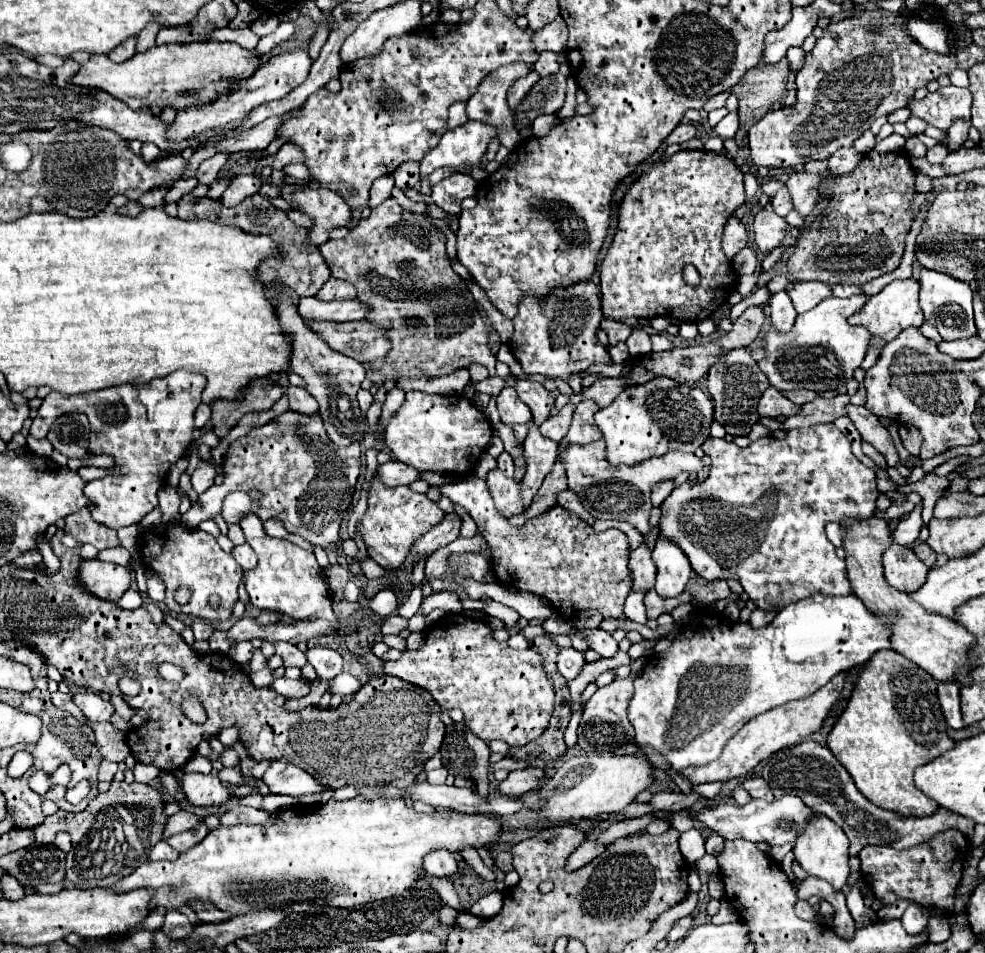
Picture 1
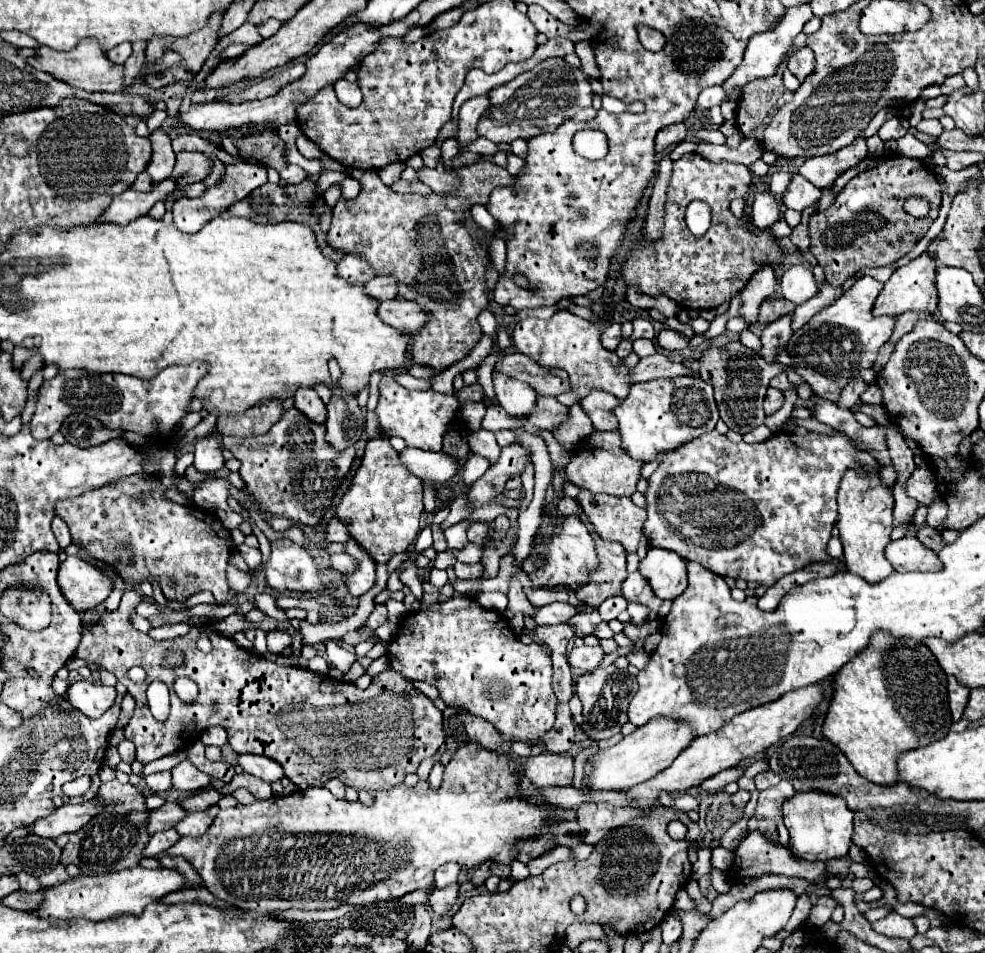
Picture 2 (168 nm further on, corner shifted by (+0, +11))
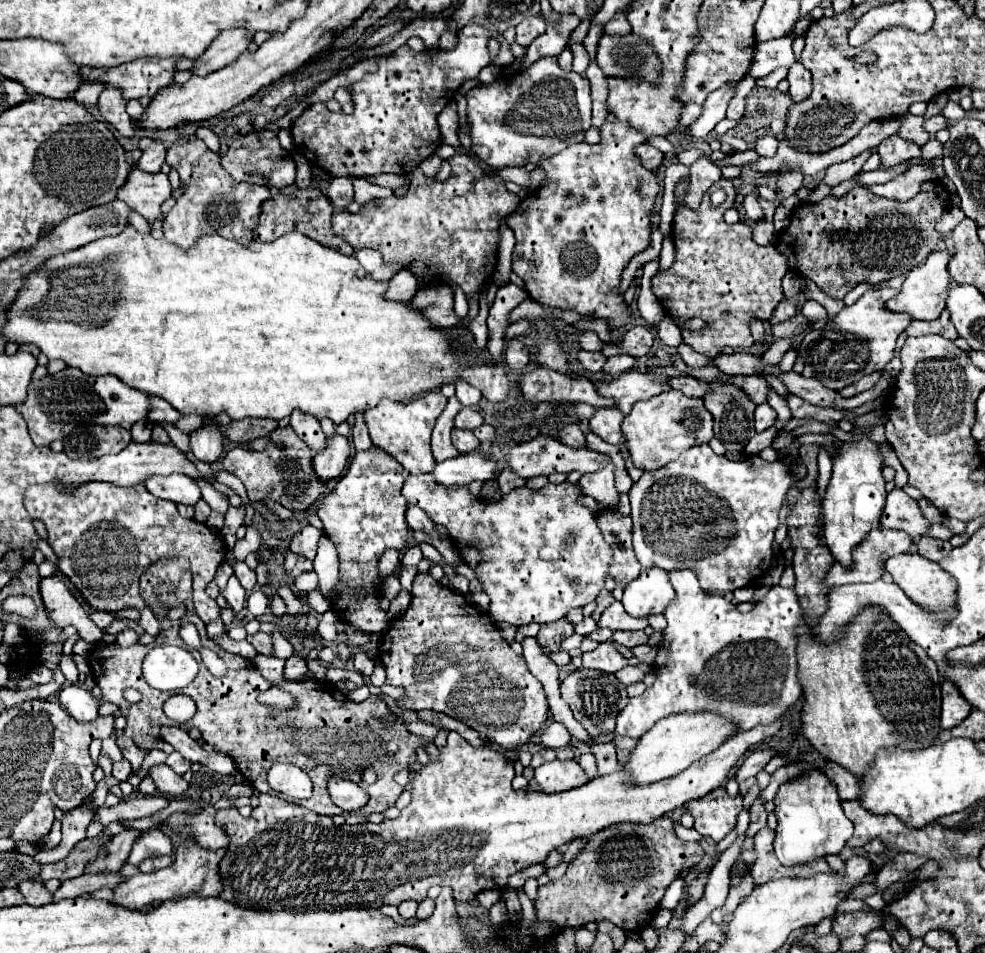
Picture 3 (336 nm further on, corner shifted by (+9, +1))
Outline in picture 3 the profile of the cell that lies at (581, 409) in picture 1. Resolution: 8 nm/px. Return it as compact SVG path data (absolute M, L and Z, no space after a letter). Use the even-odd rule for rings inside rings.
M600 407L590 417L588 423L590 423L590 431L596 433L602 441L612 443L612 445L620 445L620 443L624 443L622 431L620 431L622 419L624 419L624 415L616 407Z

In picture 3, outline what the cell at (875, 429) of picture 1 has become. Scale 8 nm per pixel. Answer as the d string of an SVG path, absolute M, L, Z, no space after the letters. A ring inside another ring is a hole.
M894 487L886 499L882 527L894 529L894 531L904 531L914 541L918 541L924 535L928 523L926 523L926 519L922 519L918 503L912 497L908 497L904 489Z

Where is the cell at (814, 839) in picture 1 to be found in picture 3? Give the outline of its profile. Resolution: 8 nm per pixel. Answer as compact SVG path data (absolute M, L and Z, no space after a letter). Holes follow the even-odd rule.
M810 771L810 775L806 775L806 779L798 779L798 783L786 783L786 787L780 787L774 803L778 819L774 851L786 867L804 865L826 855L838 855L852 837L854 827L840 807L836 787L824 775L818 775L818 771Z

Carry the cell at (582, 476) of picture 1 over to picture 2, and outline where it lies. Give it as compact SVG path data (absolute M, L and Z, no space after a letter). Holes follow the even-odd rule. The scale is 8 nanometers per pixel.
M595 431L585 441L577 445L573 451L573 461L569 463L567 477L571 483L575 483L581 489L587 489L591 493L609 493L609 495L625 495L631 497L635 493L635 485L639 481L639 469L641 461L631 459L627 453L623 453L619 431Z

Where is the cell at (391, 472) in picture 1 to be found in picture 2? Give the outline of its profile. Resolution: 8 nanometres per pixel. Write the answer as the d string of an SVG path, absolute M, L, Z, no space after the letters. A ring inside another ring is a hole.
M405 449L401 455L403 465L421 479L451 481L459 473L459 459L447 453L431 453L421 449Z

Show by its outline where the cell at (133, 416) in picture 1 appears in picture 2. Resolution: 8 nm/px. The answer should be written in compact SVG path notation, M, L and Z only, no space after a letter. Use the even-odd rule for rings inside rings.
M193 363L187 367L167 367L157 377L143 381L131 375L119 373L91 373L81 369L71 369L67 373L57 373L53 379L43 381L35 415L31 419L31 431L35 439L51 439L61 423L71 413L87 413L103 421L109 429L135 431L139 435L167 435L175 425L187 415L193 389L199 379L207 373L205 363Z

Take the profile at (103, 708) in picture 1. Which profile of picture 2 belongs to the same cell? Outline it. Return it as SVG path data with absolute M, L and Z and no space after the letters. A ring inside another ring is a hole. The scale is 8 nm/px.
M87 679L71 683L67 691L67 701L83 715L93 719L101 717L115 703L115 697L117 697L115 687L93 683Z

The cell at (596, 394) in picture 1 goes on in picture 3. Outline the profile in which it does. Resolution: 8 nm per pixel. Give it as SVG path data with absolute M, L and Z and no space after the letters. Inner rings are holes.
M690 375L672 377L672 379L668 379L668 385L670 385L672 389L682 391L682 393L688 395L688 397L702 397L702 395L706 395L706 391L708 391L708 383L698 381L698 379L694 379L694 377L690 377Z

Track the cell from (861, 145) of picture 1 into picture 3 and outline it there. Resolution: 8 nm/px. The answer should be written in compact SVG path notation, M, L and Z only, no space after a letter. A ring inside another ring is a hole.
M864 151L862 155L858 155L858 157L850 159L850 161L846 161L846 163L838 163L838 165L828 167L828 169L826 169L826 175L824 175L824 179L822 179L822 183L826 183L826 185L838 185L838 183L850 179L854 173L862 171L862 165L864 165L866 159L870 157L870 153L872 153L872 151Z

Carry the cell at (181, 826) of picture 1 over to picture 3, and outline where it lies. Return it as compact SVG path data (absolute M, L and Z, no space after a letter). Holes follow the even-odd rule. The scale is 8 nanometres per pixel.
M124 829L122 833L114 835L110 839L110 847L106 847L106 855L102 859L96 859L86 867L86 873L98 873L98 871L120 871L120 867L128 861L128 855L132 851L132 845L142 835L138 829Z

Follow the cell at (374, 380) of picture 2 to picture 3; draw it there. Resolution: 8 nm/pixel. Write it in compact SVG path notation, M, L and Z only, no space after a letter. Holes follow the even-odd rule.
M361 412L354 414L356 422L352 427L352 441L354 441L354 447L356 451L366 451L372 447L372 441L370 441L370 435L368 435L368 429L366 429L366 423L364 423L364 417Z

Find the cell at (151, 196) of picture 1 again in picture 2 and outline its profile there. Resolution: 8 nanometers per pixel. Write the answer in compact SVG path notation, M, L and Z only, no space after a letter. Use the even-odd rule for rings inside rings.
M155 129L149 137L153 145L153 157L147 165L147 173L153 177L153 181L163 181L171 175L175 165L175 153L171 149L171 137L163 129Z

